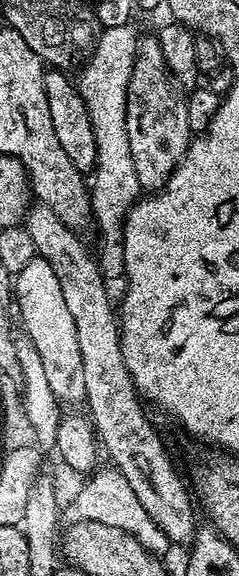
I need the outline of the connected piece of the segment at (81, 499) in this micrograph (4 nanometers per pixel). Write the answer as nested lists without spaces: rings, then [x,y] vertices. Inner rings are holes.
[[[115,468],[108,470],[97,469],[91,475],[92,479],[73,496],[62,510],[62,518],[65,523],[71,524],[80,521],[98,521],[100,524],[120,528],[130,536],[136,537],[144,545],[145,549],[156,556],[163,555],[163,550],[170,546],[169,540],[163,534],[163,530],[150,518],[149,512],[142,508],[141,501],[134,496],[129,481]]]

